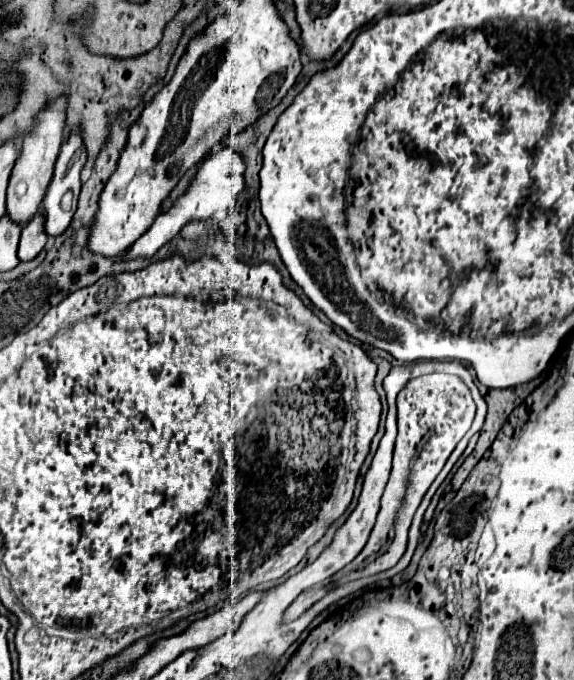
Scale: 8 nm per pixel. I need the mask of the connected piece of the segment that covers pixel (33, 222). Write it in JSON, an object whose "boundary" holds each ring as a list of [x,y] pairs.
{"boundary":[[[39,210],[23,228],[21,242],[17,256],[19,260],[33,260],[47,244],[47,232],[45,232],[45,212]]]}

